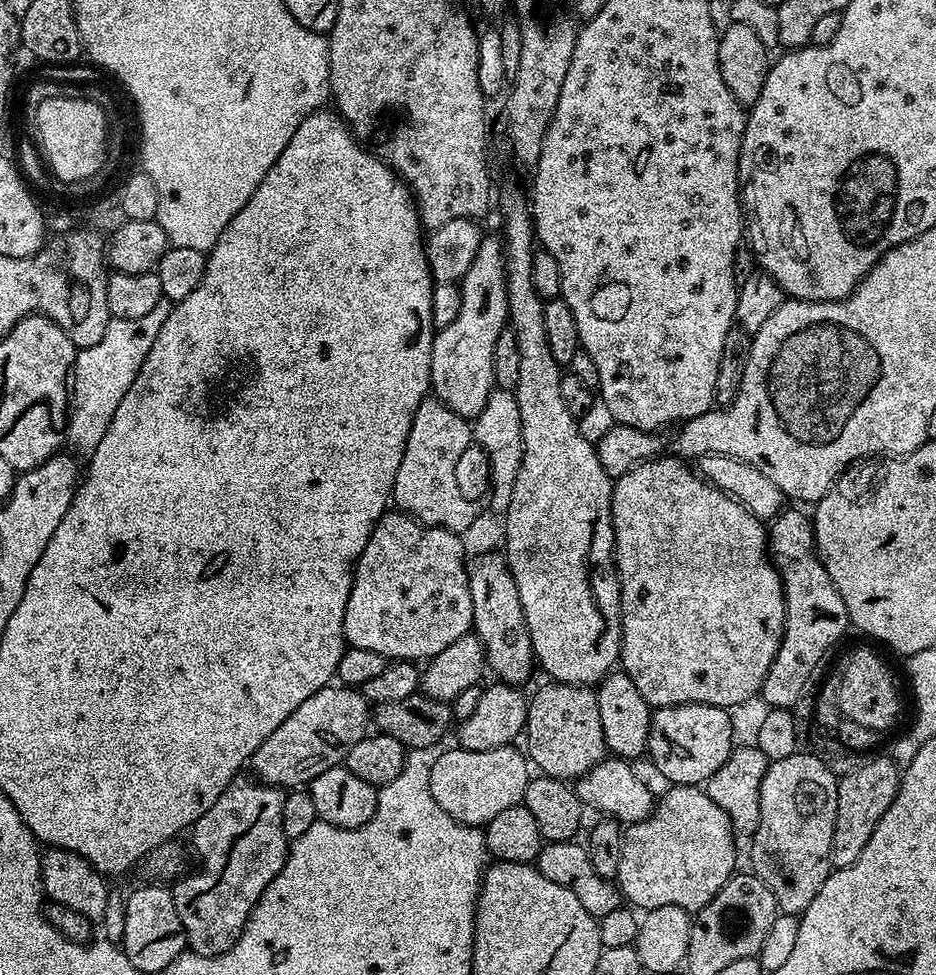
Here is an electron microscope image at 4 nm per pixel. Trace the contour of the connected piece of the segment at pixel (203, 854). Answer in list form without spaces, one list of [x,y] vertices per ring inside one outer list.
[[[263,782],[240,783],[229,784],[218,802],[214,802],[214,806],[210,806],[210,810],[206,810],[206,814],[202,814],[202,818],[198,818],[198,822],[192,825],[190,837],[192,836],[193,850],[200,855],[200,869],[181,875],[171,885],[174,906],[178,910],[178,918],[182,918],[188,948],[203,956],[226,954],[234,942],[238,942],[258,898],[262,898],[266,886],[274,882],[288,857],[290,841],[282,830],[285,789]]]

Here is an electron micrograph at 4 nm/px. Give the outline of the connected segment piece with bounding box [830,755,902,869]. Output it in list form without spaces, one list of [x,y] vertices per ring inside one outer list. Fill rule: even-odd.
[[[887,755],[877,760],[868,760],[861,768],[848,772],[839,777],[836,789],[838,790],[838,810],[834,822],[834,838],[830,846],[831,867],[833,869],[850,866],[866,850],[866,842],[870,842],[870,834],[874,834],[874,826],[890,810],[890,802],[900,789],[901,769]]]

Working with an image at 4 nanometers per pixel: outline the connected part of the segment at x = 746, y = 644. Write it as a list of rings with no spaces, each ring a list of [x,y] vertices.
[[[661,454],[654,460],[648,460],[644,464],[639,464],[634,470],[630,470],[626,474],[615,477],[612,485],[612,525],[614,526],[614,538],[616,539],[616,550],[614,559],[616,562],[616,574],[620,577],[620,658],[619,663],[622,665],[622,671],[628,675],[630,682],[634,682],[634,686],[638,686],[638,694],[642,694],[642,698],[646,698],[646,702],[653,709],[672,708],[676,704],[709,704],[710,706],[718,706],[719,708],[735,709],[735,704],[744,704],[753,695],[759,693],[760,687],[764,684],[766,674],[770,670],[770,666],[774,662],[774,658],[780,649],[780,642],[784,639],[784,587],[780,584],[780,576],[776,572],[776,565],[770,559],[770,549],[768,546],[768,537],[766,535],[765,525],[758,518],[754,518],[754,514],[750,514],[738,503],[732,496],[727,496],[720,488],[716,488],[713,484],[708,483],[703,476],[692,472],[685,461],[671,455]]]

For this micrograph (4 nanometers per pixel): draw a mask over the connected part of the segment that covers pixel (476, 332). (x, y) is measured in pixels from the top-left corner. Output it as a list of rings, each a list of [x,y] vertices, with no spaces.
[[[485,235],[478,246],[478,254],[474,254],[474,262],[470,262],[470,270],[466,270],[464,279],[460,281],[460,297],[462,298],[462,310],[458,310],[458,318],[450,322],[450,326],[439,329],[432,337],[432,357],[430,358],[430,370],[432,371],[431,391],[435,399],[441,400],[447,408],[454,410],[464,420],[475,421],[478,414],[482,414],[482,406],[486,406],[486,398],[494,391],[496,379],[494,378],[494,342],[498,342],[498,334],[506,330],[508,324],[508,290],[506,278],[504,277],[504,245],[499,239]]]

